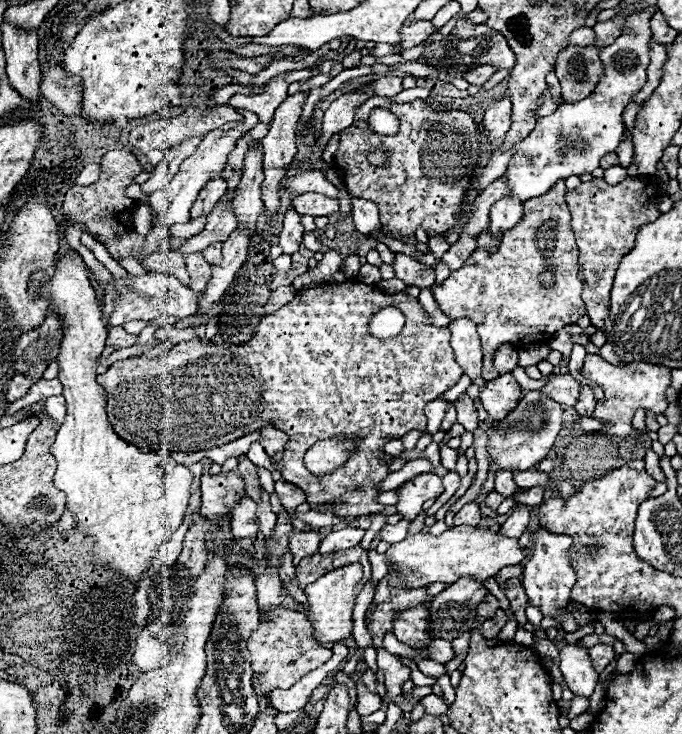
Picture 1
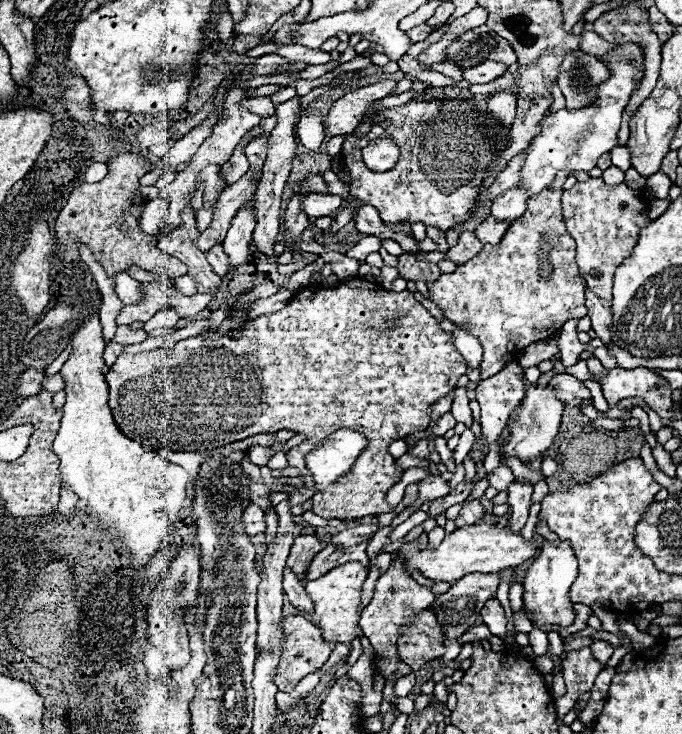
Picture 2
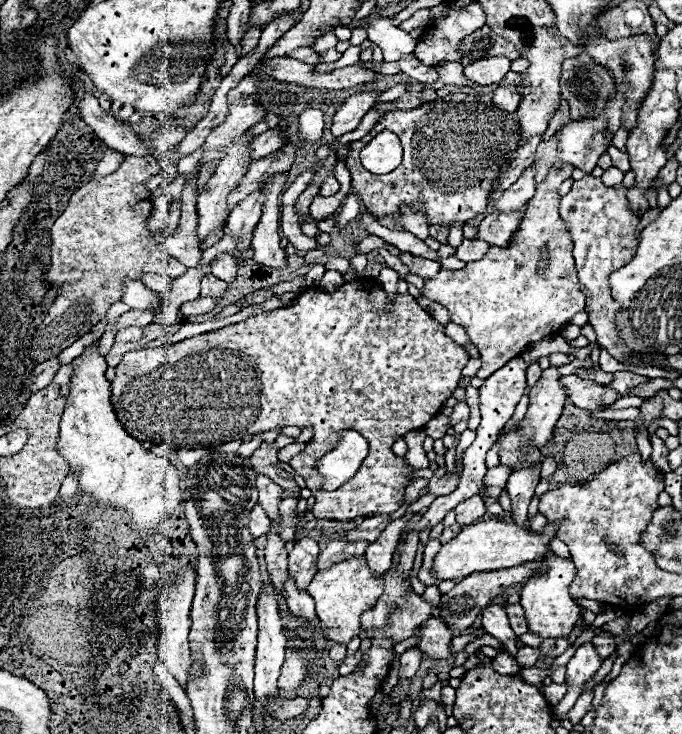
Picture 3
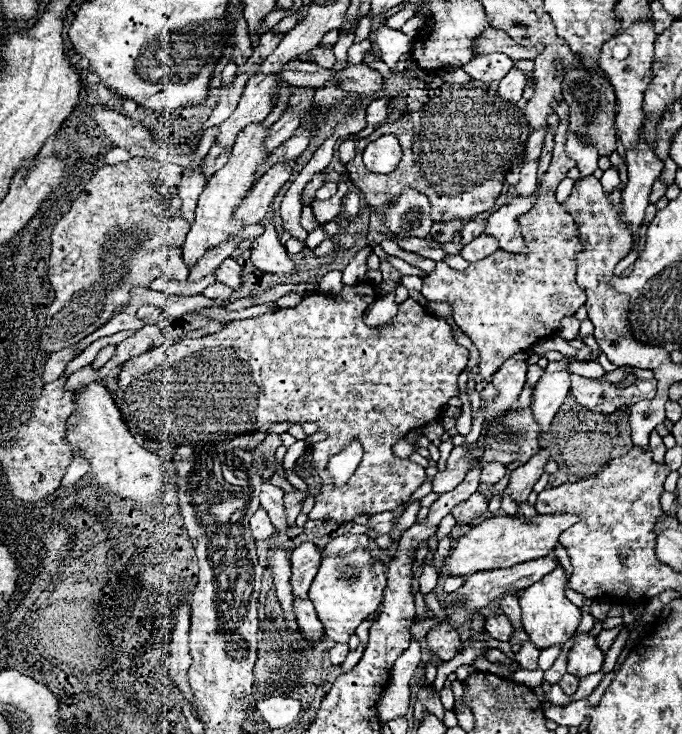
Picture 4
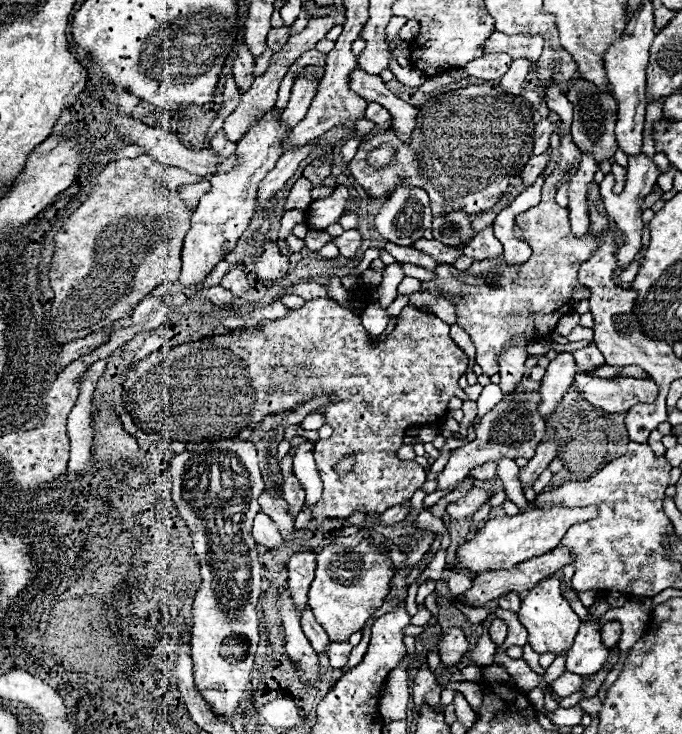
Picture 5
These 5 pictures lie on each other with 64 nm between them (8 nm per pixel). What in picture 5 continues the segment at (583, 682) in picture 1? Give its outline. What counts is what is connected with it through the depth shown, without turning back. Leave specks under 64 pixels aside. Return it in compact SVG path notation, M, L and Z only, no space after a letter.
M588 608L588 616L582 620L572 648L566 654L566 668L580 676L592 676L602 668L606 658L608 648L600 640L600 618L592 616Z

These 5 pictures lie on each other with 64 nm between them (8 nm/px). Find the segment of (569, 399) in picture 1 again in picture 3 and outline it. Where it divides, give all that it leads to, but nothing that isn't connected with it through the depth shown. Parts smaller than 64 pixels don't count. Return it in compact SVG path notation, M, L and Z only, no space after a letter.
M576 374L564 376L560 382L566 386L570 402L590 412L598 412L604 406L612 406L616 400L622 398L620 394L612 392L612 388L606 388L604 384L596 384L592 380L582 380Z

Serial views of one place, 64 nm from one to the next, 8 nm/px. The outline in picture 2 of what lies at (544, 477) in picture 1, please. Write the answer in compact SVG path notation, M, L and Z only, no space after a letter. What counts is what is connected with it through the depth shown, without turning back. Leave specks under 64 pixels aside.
M504 456L502 464L506 464L506 466L512 468L516 480L526 480L526 482L532 482L532 484L536 484L538 480L544 480L544 476L540 472L532 472L532 466L528 466L528 464L524 464L524 462L516 460L516 458Z

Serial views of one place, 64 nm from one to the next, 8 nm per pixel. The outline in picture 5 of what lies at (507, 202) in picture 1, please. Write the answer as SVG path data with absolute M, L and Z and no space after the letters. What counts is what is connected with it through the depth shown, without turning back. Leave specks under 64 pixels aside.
M544 152L544 154L540 154L540 156L532 156L532 160L524 166L524 170L522 170L522 180L524 180L524 184L526 186L532 186L534 184L534 180L544 172L544 168L548 166L548 154Z

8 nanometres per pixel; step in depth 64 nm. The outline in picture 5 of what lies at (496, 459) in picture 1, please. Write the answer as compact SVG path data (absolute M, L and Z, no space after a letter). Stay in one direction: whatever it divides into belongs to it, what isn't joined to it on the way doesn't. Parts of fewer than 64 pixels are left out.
M558 352L556 358L548 364L546 376L542 378L542 388L540 388L542 402L538 408L538 412L544 418L552 414L552 410L556 408L564 392L570 388L572 376L576 376L576 372L578 372L578 366L570 352Z

